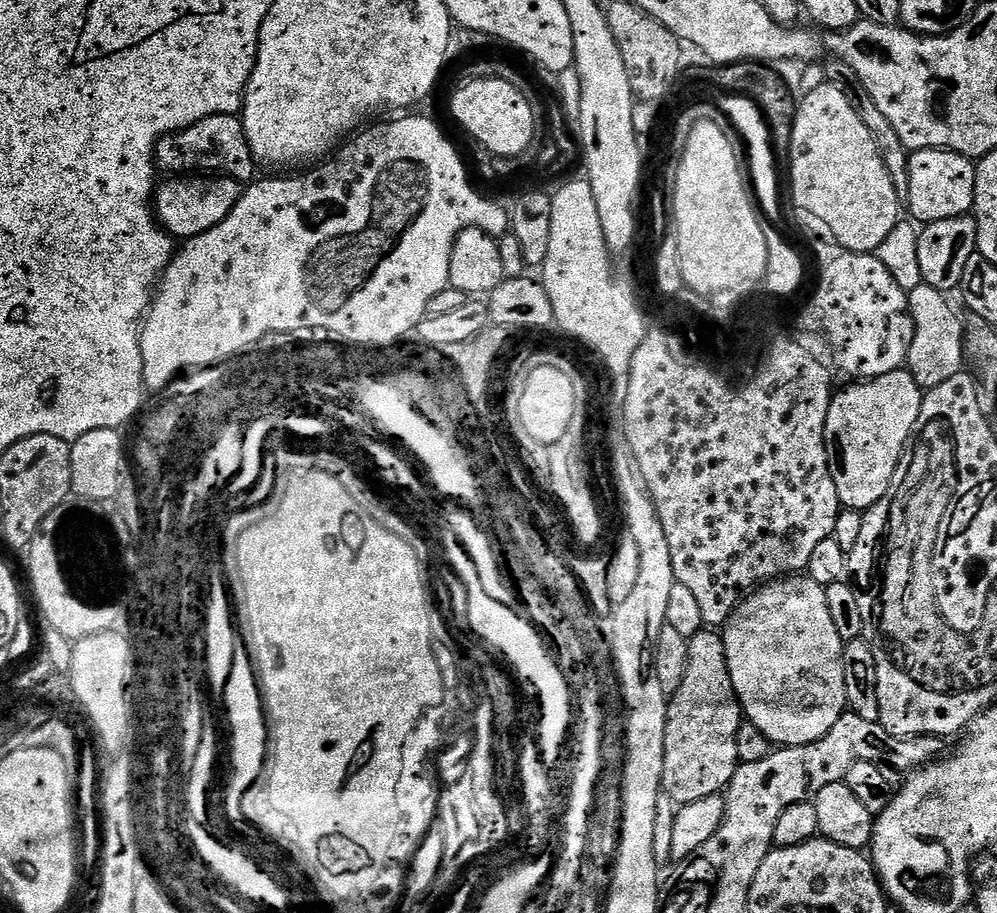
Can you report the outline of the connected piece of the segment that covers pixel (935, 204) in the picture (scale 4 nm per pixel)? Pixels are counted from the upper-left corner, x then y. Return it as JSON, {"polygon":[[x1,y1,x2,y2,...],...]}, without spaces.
{"polygon":[[927,148,911,153,908,164,910,200,906,204,906,212,917,225,967,216,973,211,976,166,969,157,961,152,948,152,944,148]]}

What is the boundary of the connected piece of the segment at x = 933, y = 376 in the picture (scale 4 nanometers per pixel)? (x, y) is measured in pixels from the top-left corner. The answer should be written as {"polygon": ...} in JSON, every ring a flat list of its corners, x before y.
{"polygon":[[925,283,908,293,908,309,914,318,914,342,910,346,906,370,922,390,942,386,942,382,954,378,954,374,965,367,964,324,948,300,951,299,945,293]]}

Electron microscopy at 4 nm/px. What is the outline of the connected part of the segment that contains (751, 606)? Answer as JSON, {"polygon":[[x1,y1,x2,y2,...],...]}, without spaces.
{"polygon":[[804,574,773,580,741,600,722,628,726,662,743,715,747,723,762,730,762,734,766,734,776,746,802,746,822,738,848,708,845,641,840,640,838,630,834,630,824,590,825,585,808,579]]}

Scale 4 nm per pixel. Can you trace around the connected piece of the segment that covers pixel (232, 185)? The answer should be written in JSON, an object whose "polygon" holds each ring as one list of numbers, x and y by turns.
{"polygon":[[184,174,179,178,168,178,159,185,154,196,154,211,165,232,181,241,193,240,198,234,206,234,206,230,214,230,218,222,222,222,234,210,242,195,241,181,219,174]]}

